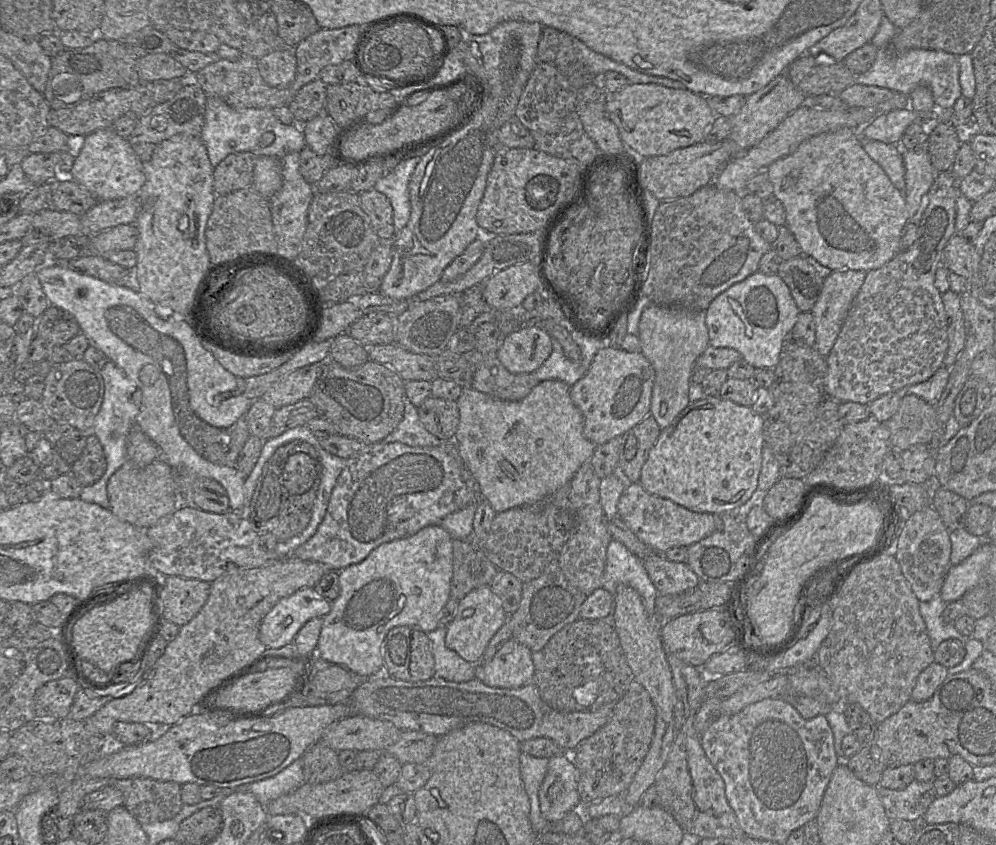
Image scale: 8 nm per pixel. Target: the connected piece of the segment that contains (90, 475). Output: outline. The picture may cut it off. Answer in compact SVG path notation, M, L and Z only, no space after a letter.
M91 434L87 437L85 448L79 459L71 466L71 474L82 487L97 482L105 473L106 458L98 438Z

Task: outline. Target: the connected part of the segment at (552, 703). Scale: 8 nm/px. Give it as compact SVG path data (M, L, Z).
M612 616L604 619L577 619L554 634L539 651L532 653L534 665L533 683L540 697L551 708L560 712L592 712L605 704L621 699L634 680L630 666L612 624Z

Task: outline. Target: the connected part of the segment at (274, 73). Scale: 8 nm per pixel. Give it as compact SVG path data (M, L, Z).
M294 48L272 51L258 59L258 69L271 87L283 89L291 85L296 76Z

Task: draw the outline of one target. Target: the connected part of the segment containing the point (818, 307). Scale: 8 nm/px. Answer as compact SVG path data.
M837 270L824 279L821 293L810 311L816 330L815 349L827 357L858 295L866 272Z

